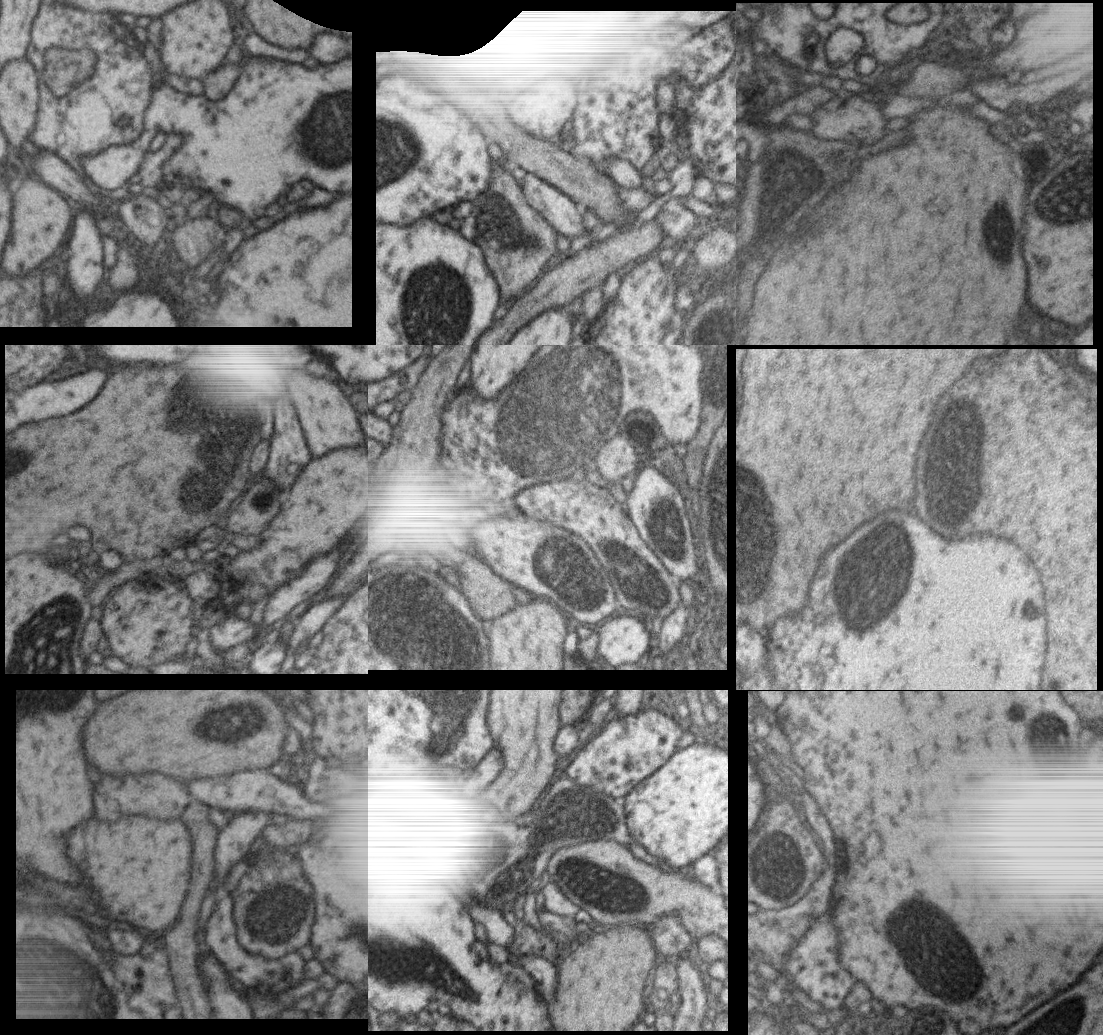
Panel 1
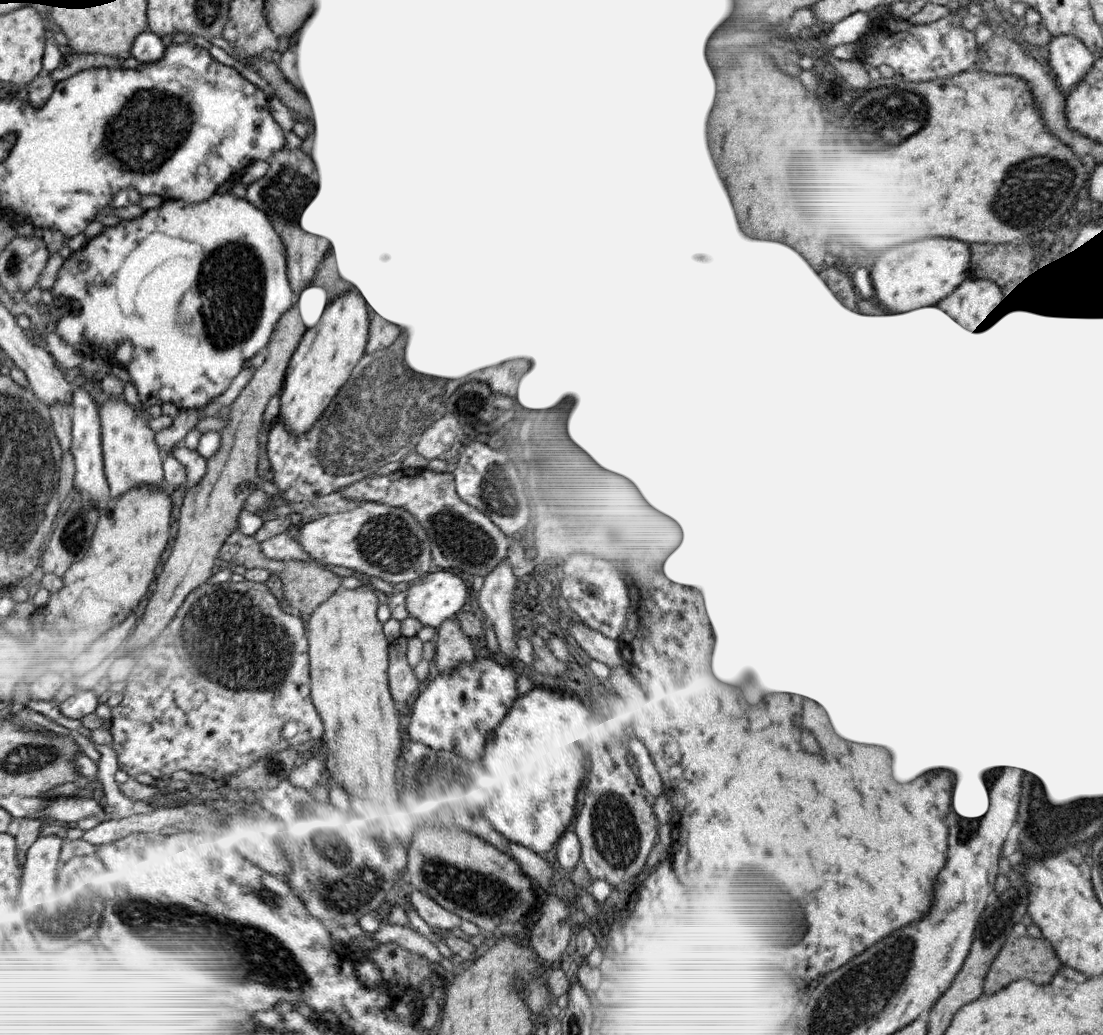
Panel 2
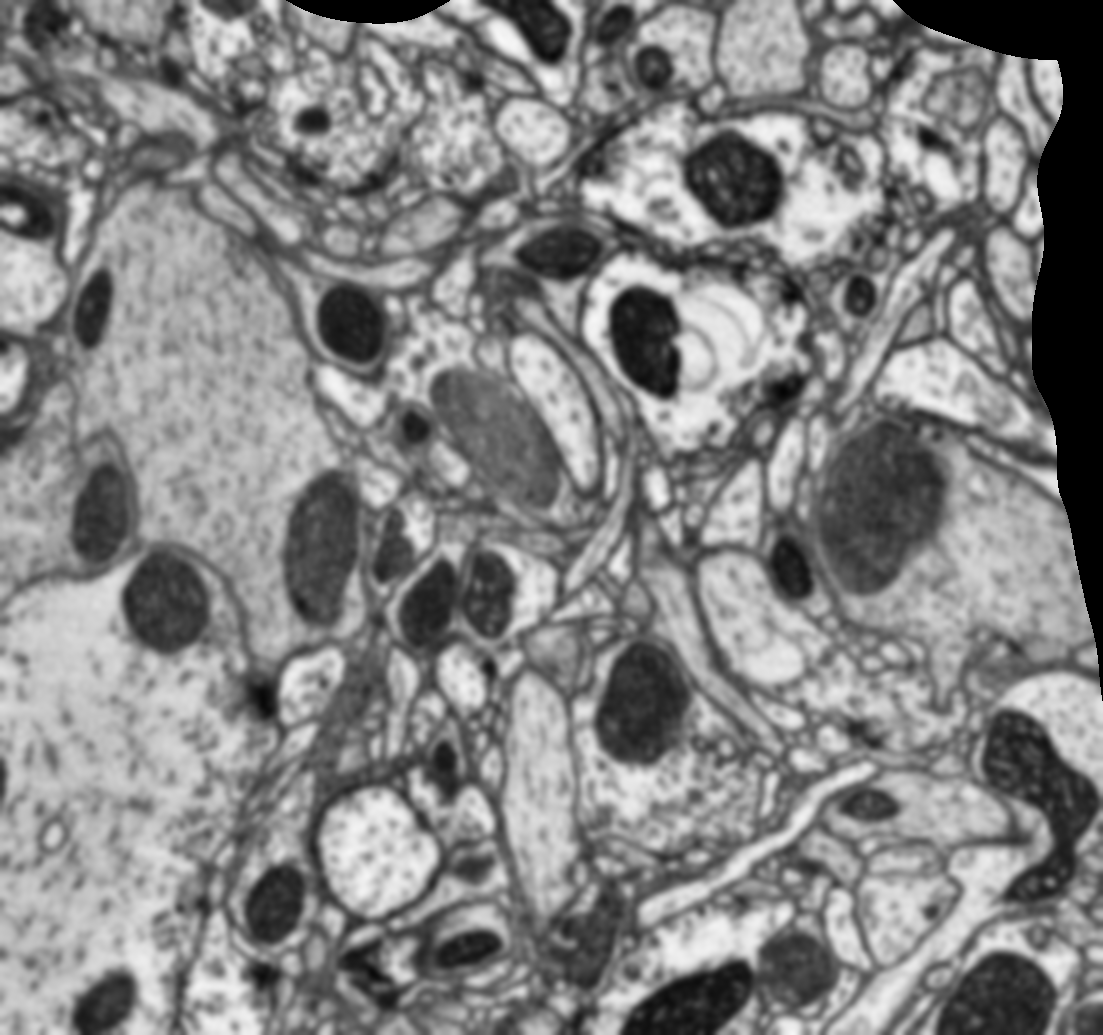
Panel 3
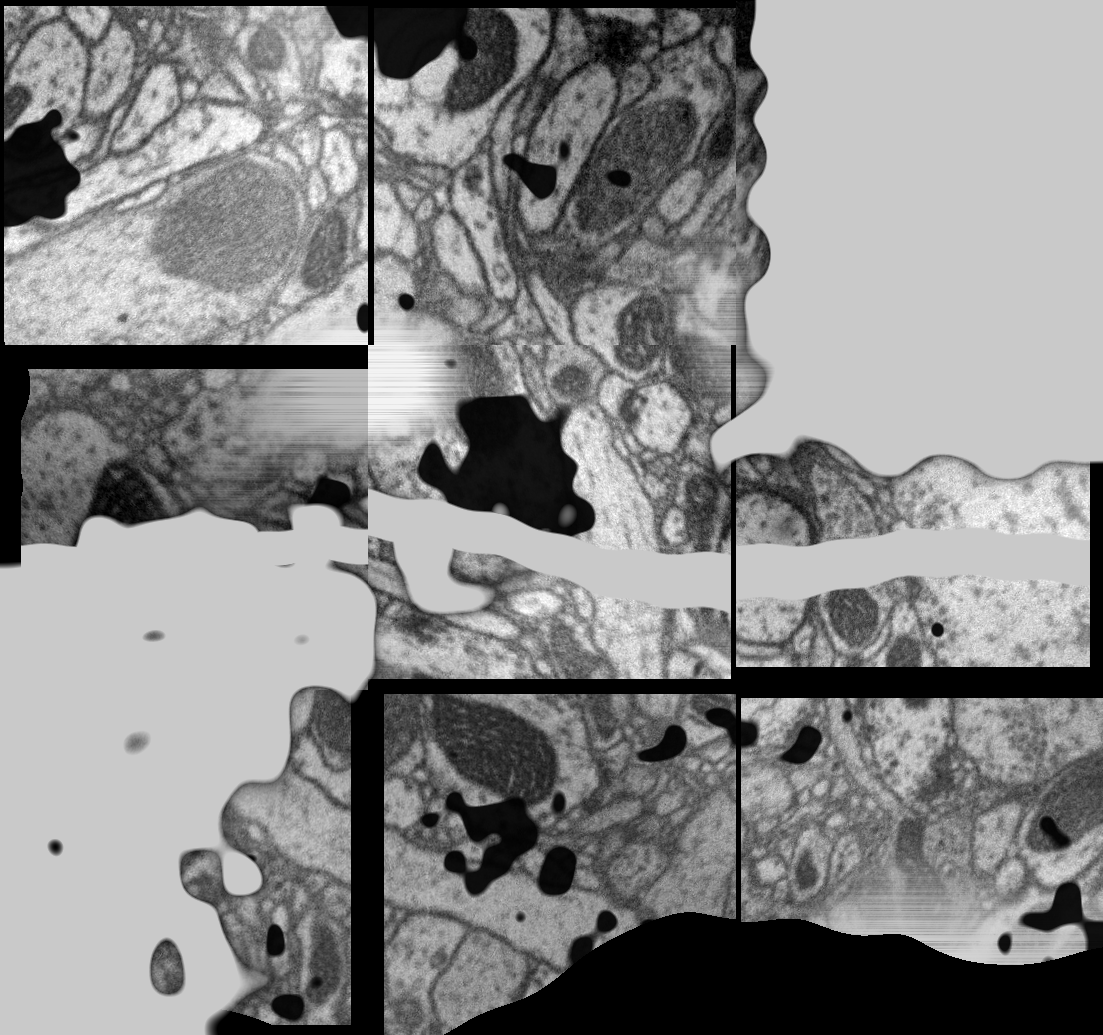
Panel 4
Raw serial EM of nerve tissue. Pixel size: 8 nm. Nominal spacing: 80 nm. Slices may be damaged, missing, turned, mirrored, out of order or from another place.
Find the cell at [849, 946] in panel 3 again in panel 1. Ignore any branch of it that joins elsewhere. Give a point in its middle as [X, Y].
[234, 843]

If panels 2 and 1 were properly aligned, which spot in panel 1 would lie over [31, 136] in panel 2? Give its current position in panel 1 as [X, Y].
[209, 128]

